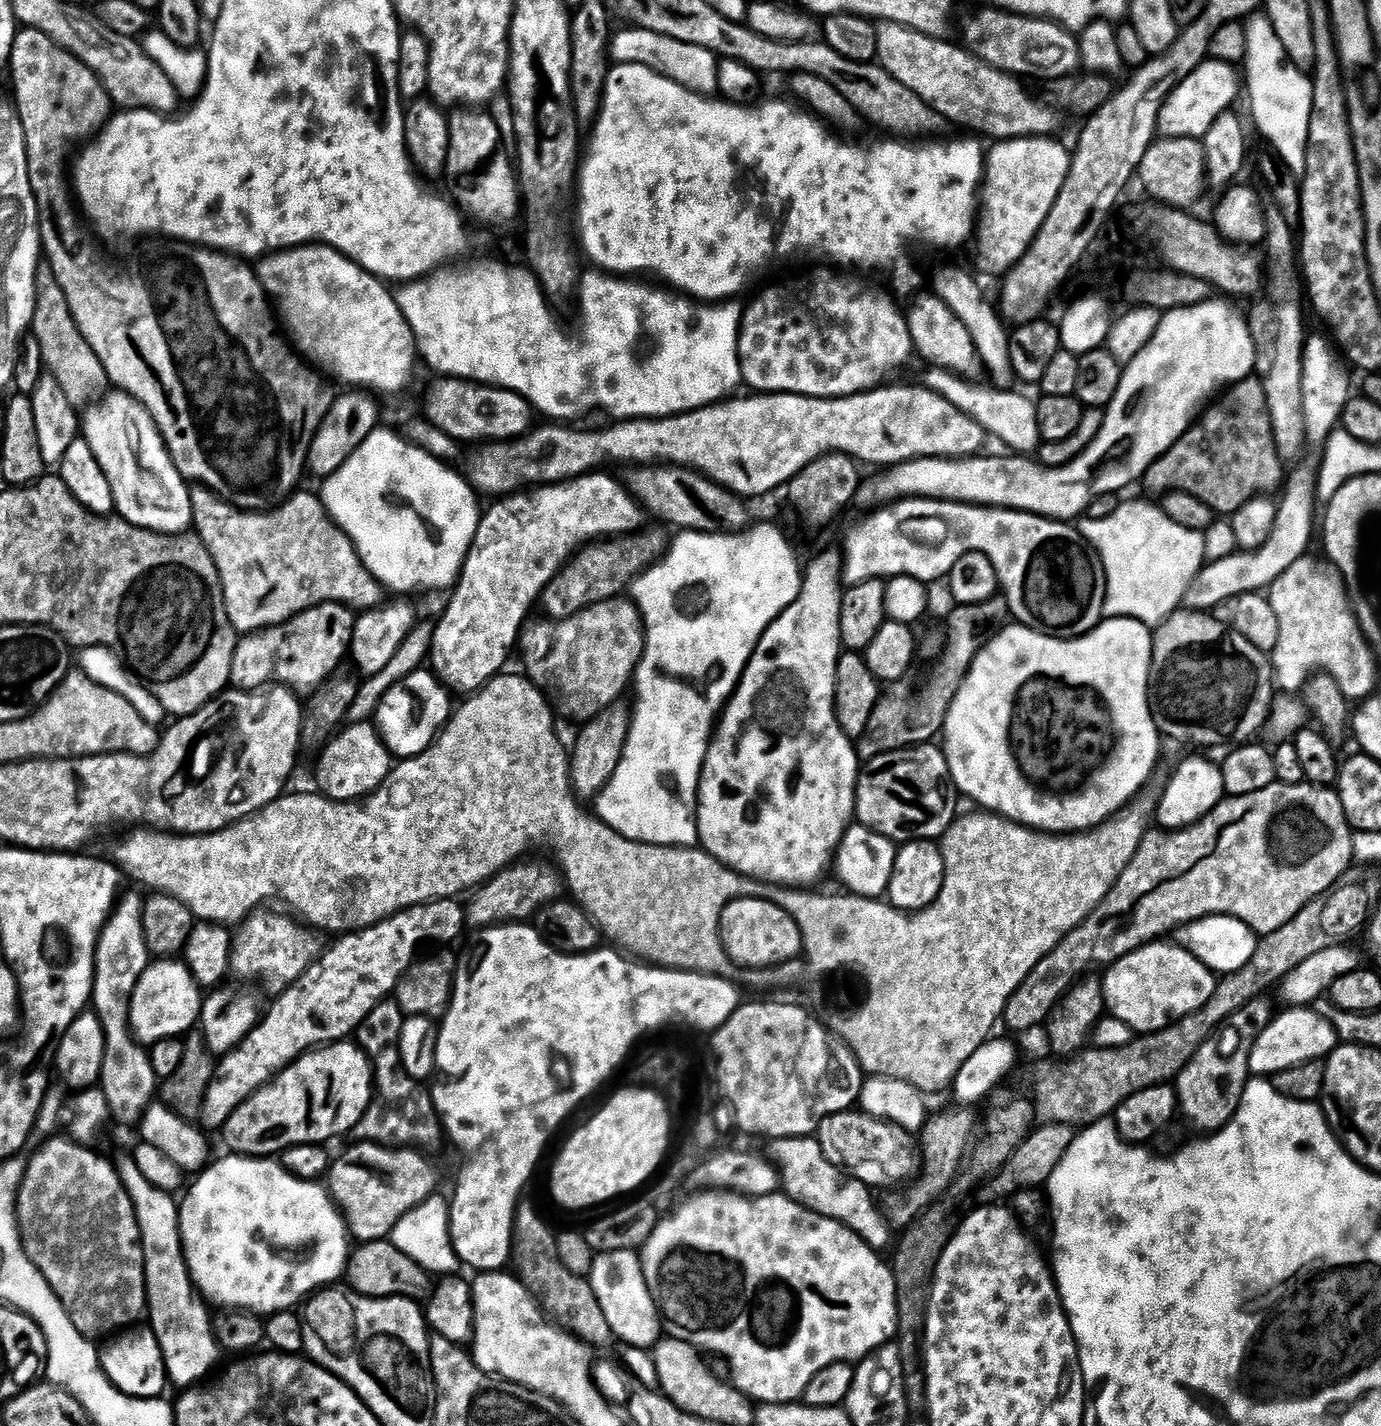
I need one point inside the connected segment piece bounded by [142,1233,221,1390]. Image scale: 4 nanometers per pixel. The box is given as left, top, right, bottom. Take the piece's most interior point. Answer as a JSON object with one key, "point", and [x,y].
{"point":[182,1325]}

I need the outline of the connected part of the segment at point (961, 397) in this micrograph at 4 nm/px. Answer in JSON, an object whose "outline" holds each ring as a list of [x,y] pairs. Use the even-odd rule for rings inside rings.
{"outline":[[[931,367],[926,371],[928,372],[922,380],[925,387],[958,406],[967,416],[974,417],[989,435],[996,434],[1010,447],[1007,449],[1018,454],[1030,454],[1039,449],[1042,439],[1037,403],[1033,399],[1016,393],[1016,390],[978,388],[979,385],[955,376],[945,368]]]}

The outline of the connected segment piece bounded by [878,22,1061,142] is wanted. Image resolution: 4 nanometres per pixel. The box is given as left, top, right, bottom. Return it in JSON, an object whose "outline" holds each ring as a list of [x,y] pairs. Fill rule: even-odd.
{"outline":[[[884,22],[879,25],[878,31],[879,63],[894,78],[898,78],[902,86],[910,86],[910,90],[921,96],[932,111],[944,117],[949,125],[961,124],[972,131],[969,133],[981,137],[993,136],[991,139],[996,142],[1033,136],[1051,137],[1059,130],[1061,113],[1051,103],[1043,104],[1024,85],[1027,83],[1021,77],[1011,72],[1000,72],[973,56],[967,47],[959,43],[947,44],[947,39],[927,36],[901,24]]]}

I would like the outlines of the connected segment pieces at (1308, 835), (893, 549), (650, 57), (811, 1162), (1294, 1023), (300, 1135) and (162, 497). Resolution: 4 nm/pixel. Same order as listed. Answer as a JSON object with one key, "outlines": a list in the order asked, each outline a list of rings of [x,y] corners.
{"outlines":[[[[1277,782],[1266,786],[1266,790],[1258,790],[1254,794],[1228,796],[1220,801],[1217,808],[1210,810],[1210,814],[1206,814],[1197,824],[1191,824],[1189,828],[1149,830],[1145,832],[1144,840],[1138,846],[1134,858],[1126,866],[1126,870],[1122,870],[1122,874],[1116,880],[1116,885],[1108,891],[1103,902],[1070,935],[1064,937],[1062,943],[1053,952],[1046,954],[1046,958],[1042,958],[1042,962],[1038,962],[1038,966],[1034,966],[1034,970],[1025,978],[1022,986],[1018,986],[1018,990],[1014,990],[1014,994],[1010,998],[1010,1002],[1003,1014],[1003,1023],[1005,1025],[1008,1023],[1016,1034],[1021,1034],[1031,1028],[1041,1027],[1048,1017],[1052,1015],[1052,1011],[1059,1006],[1065,994],[1081,978],[1087,977],[1091,973],[1088,972],[1091,968],[1096,968],[1099,964],[1111,966],[1113,962],[1121,960],[1122,957],[1134,950],[1138,950],[1143,944],[1159,941],[1161,938],[1167,937],[1164,936],[1167,932],[1172,932],[1175,928],[1180,927],[1180,929],[1183,929],[1185,926],[1193,924],[1195,920],[1201,920],[1207,916],[1233,916],[1235,920],[1241,920],[1247,928],[1252,929],[1257,937],[1266,938],[1274,930],[1286,926],[1286,922],[1293,920],[1311,900],[1316,900],[1323,892],[1331,890],[1339,882],[1340,877],[1349,868],[1353,867],[1353,835],[1354,829],[1348,822],[1348,816],[1344,813],[1339,791],[1333,790],[1331,787],[1321,787],[1318,784],[1311,784],[1309,782],[1299,784]]],[[[905,498],[880,506],[877,512],[860,520],[848,532],[842,547],[842,576],[849,585],[864,580],[912,576],[915,580],[942,581],[949,575],[957,557],[972,551],[988,556],[996,567],[1000,588],[1011,615],[1026,628],[1034,628],[1064,638],[1085,636],[1105,619],[1106,570],[1099,554],[1079,527],[1062,520],[1050,520],[1032,512],[1010,508],[986,508],[978,504],[957,504],[954,500]]],[[[624,26],[613,35],[610,56],[616,64],[641,64],[658,74],[686,86],[692,92],[712,94],[718,89],[718,66],[720,60],[702,46],[690,46],[690,42],[678,42],[666,34],[654,34],[654,30]]],[[[798,1136],[794,1140],[787,1141],[783,1145],[780,1156],[784,1159],[782,1163],[785,1179],[792,1183],[791,1191],[798,1203],[806,1205],[810,1210],[822,1214],[831,1220],[842,1222],[850,1230],[856,1233],[868,1243],[871,1248],[885,1250],[893,1247],[892,1228],[888,1225],[886,1217],[880,1213],[876,1205],[873,1189],[854,1178],[840,1165],[830,1162],[822,1150],[819,1139],[812,1136]]],[[[1311,1007],[1293,1008],[1277,1015],[1262,1030],[1262,1034],[1254,1042],[1250,1050],[1249,1073],[1256,1078],[1274,1078],[1282,1070],[1290,1070],[1290,1066],[1298,1066],[1302,1062],[1324,1060],[1338,1046],[1338,1037],[1334,1026],[1326,1022]]],[[[333,1042],[304,1053],[265,1088],[242,1102],[224,1123],[222,1135],[237,1156],[272,1158],[299,1144],[324,1144],[335,1136],[347,1137],[368,1116],[372,1098],[374,1102],[374,1065],[368,1052],[356,1042]]],[[[116,390],[107,395],[100,405],[85,411],[82,416],[82,436],[87,440],[90,450],[94,450],[106,478],[110,478],[116,512],[121,520],[129,520],[134,526],[151,532],[169,534],[184,534],[193,527],[192,494],[189,485],[184,475],[174,466],[172,455],[164,445],[154,418],[133,396]]]]}

